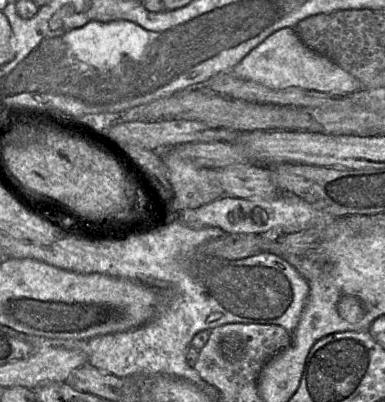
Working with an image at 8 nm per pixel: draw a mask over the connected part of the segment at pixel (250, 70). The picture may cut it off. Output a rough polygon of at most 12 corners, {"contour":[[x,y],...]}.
{"contour":[[291,27],[230,71],[275,90],[345,94],[357,78]]}

